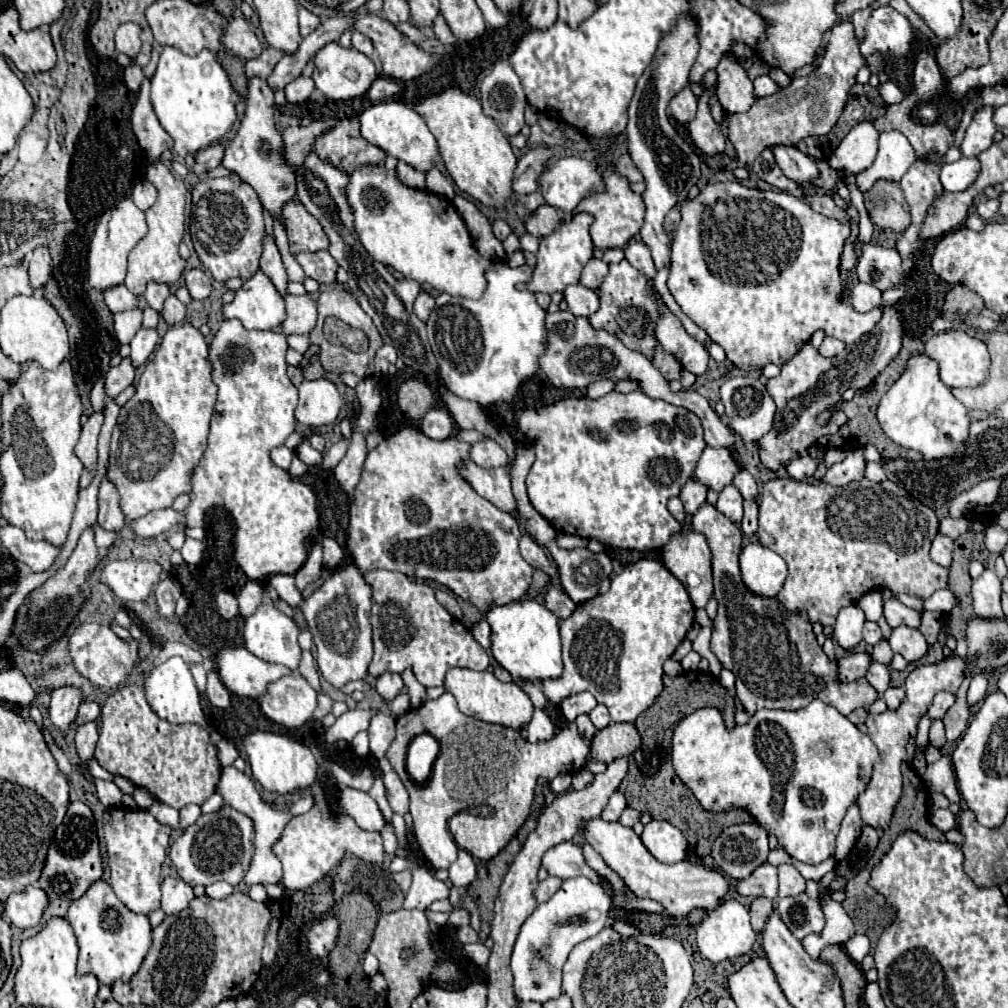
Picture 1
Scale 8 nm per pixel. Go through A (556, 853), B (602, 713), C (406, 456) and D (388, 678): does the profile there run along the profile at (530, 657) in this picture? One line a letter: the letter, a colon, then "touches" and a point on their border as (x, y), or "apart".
A: apart
B: apart
C: touches (501, 602)
D: apart

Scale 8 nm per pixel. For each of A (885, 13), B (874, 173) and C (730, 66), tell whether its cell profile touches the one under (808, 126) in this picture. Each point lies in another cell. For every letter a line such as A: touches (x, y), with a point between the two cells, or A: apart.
A: touches (860, 53)
B: apart
C: touches (745, 111)

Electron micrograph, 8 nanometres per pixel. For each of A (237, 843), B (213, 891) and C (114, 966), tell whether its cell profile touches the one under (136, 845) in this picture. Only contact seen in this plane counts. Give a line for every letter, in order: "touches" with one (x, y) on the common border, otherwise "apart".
A: touches (167, 851)
B: apart
C: touches (123, 902)

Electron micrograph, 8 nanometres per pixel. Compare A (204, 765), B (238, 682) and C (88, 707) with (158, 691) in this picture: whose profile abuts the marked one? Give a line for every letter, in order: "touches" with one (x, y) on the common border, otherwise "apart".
A: touches (164, 717)
B: apart
C: apart

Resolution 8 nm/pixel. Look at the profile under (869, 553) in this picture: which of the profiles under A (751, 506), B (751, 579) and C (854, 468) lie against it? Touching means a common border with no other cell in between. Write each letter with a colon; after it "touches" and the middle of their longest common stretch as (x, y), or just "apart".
A: touches (757, 518)
B: touches (781, 557)
C: touches (839, 485)

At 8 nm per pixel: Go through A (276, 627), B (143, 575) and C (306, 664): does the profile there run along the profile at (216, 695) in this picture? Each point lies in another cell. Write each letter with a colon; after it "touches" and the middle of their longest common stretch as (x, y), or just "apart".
A: apart
B: apart
C: apart

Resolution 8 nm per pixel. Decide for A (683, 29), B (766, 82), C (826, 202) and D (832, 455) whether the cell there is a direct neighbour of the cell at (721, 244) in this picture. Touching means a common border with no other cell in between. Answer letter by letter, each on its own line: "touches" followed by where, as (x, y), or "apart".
A: touches (670, 256)
B: apart
C: touches (822, 213)
D: apart

